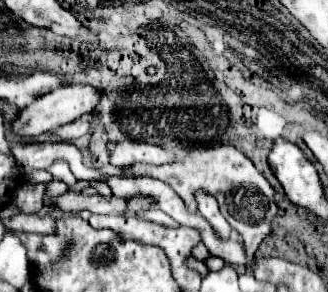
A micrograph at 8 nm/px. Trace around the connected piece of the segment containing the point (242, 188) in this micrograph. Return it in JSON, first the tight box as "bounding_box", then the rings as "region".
{"bounding_box":[133,146,279,262],"region":[[[235,146],[197,148],[197,150],[191,150],[185,160],[179,160],[167,166],[137,164],[133,176],[151,176],[151,178],[159,178],[167,182],[185,200],[185,204],[193,212],[197,212],[197,202],[193,198],[195,190],[205,190],[211,196],[215,196],[219,202],[221,214],[241,234],[249,262],[253,262],[255,250],[259,248],[263,238],[271,232],[271,222],[279,212],[273,186],[253,166],[253,162],[243,152],[239,152]]]}

